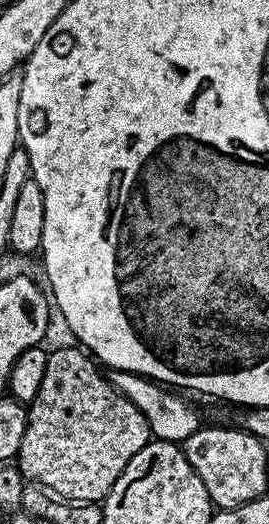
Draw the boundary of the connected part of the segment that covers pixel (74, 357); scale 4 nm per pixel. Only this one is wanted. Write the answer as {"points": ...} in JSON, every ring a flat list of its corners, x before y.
{"points":[[71,346,48,351,42,385,28,407,28,424,22,437,18,468,25,480,59,498,78,503,100,503,110,493,114,481,122,477,122,469,130,465,130,457,148,444,150,432,146,417,109,383,93,356,79,346]]}

